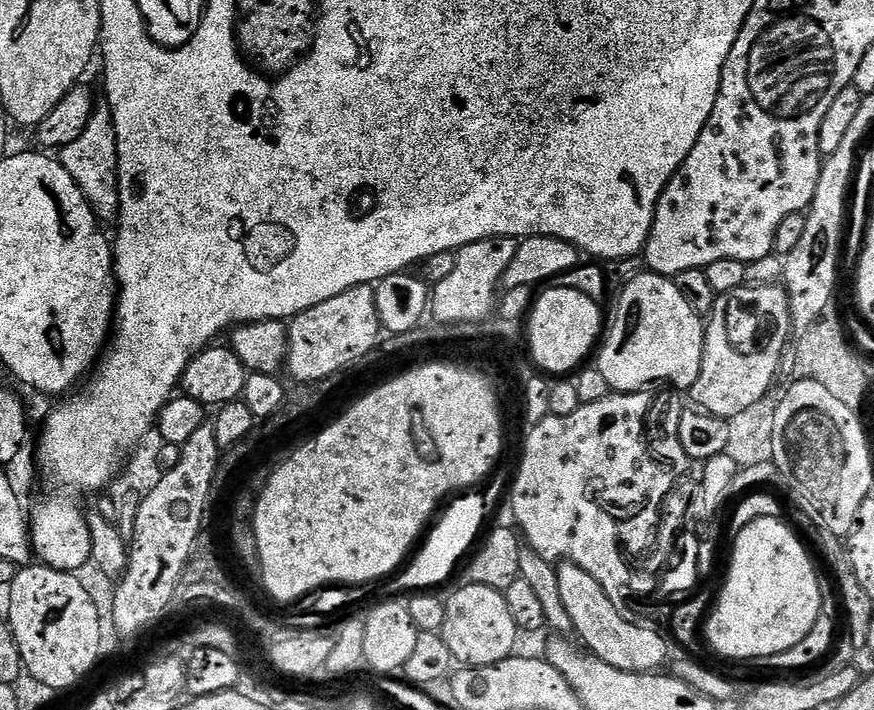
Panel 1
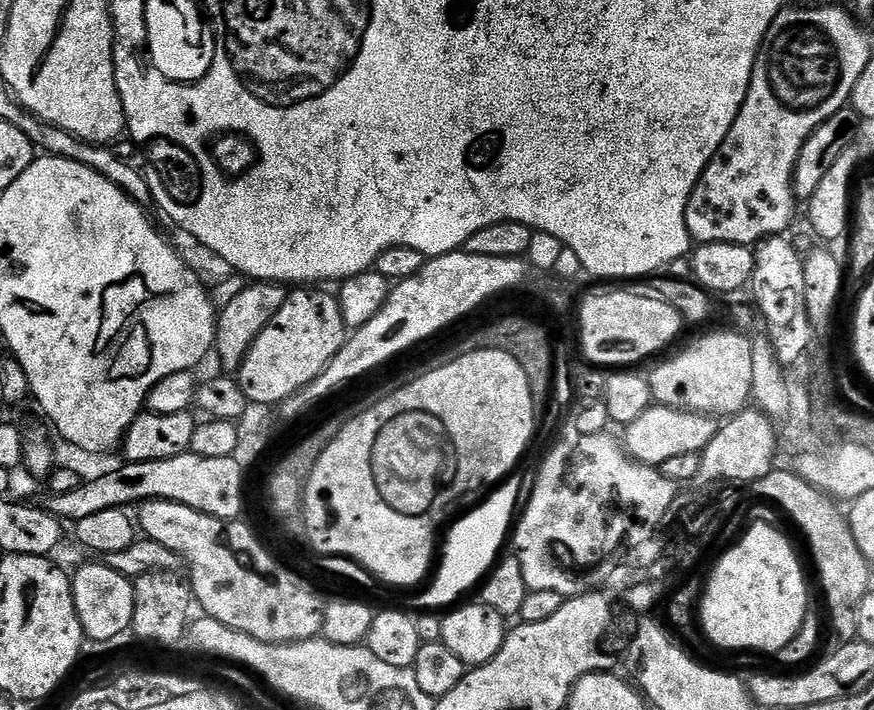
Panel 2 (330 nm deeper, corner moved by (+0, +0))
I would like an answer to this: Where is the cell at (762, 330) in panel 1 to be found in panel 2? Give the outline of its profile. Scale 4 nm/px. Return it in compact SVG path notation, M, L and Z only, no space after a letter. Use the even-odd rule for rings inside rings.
M653 403L634 422L623 429L622 443L628 454L640 464L659 466L670 458L678 458L682 454L701 453L716 436L718 424L711 416L702 412L689 412L686 408L671 408L665 404Z

